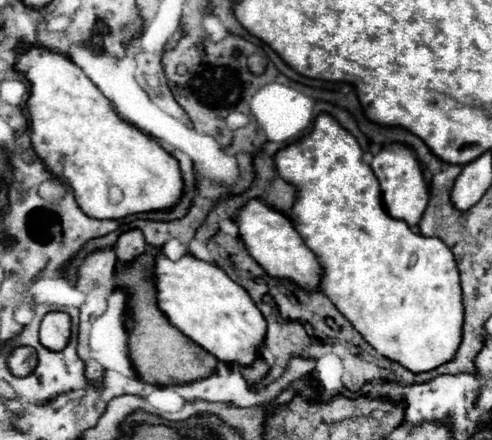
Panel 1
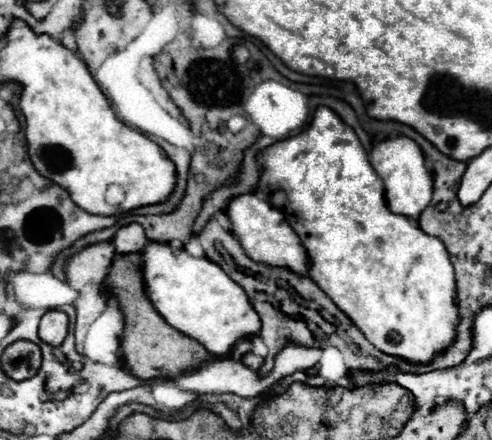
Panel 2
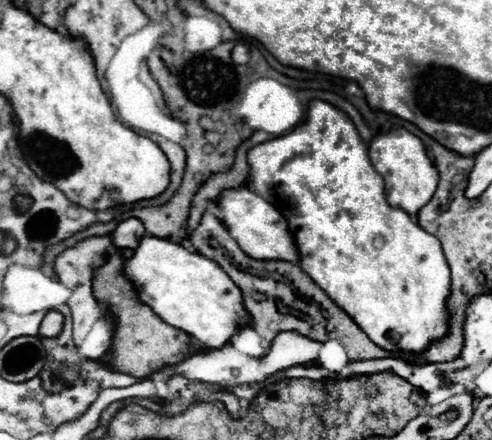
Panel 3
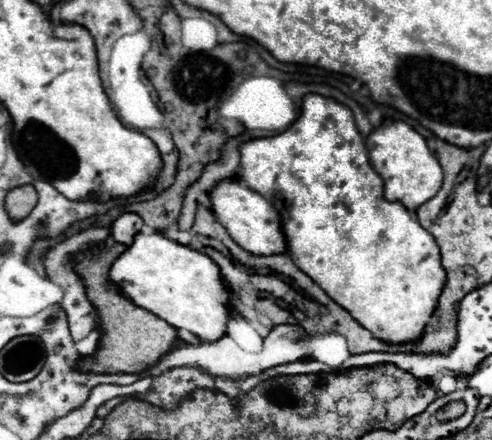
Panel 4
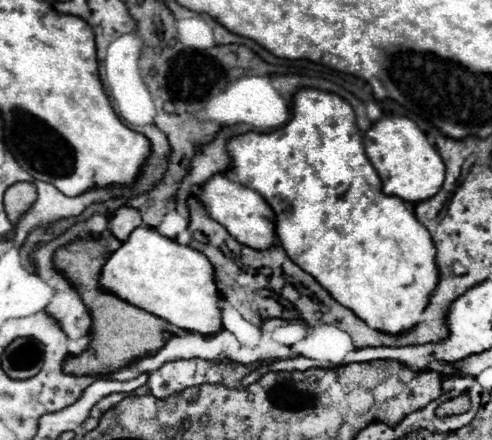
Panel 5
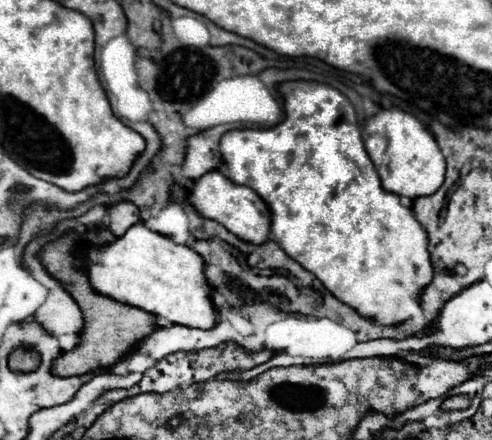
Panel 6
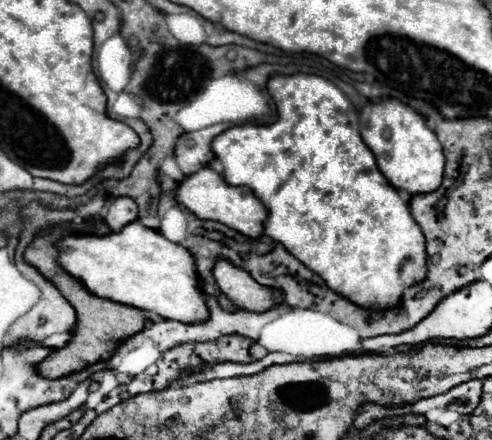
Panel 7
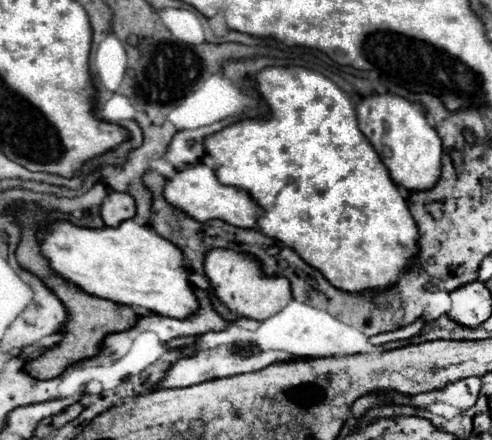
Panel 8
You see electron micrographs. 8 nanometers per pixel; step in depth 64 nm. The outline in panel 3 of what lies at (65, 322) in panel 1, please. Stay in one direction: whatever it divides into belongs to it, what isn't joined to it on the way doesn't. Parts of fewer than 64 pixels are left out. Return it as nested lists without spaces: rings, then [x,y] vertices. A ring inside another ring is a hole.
[[[56,310],[48,312],[48,314],[44,316],[44,320],[42,320],[40,336],[46,336],[46,338],[56,336],[56,332],[60,332],[60,328],[62,328],[62,322],[64,322],[64,318],[62,318],[60,312],[56,312]]]

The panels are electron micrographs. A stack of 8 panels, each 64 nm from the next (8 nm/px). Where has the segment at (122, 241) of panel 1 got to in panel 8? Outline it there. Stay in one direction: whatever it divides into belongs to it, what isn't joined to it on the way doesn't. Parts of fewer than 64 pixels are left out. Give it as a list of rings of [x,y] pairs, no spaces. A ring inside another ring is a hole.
[[[110,190],[100,206],[100,214],[102,214],[102,220],[106,226],[116,226],[136,214],[134,198],[124,192]]]

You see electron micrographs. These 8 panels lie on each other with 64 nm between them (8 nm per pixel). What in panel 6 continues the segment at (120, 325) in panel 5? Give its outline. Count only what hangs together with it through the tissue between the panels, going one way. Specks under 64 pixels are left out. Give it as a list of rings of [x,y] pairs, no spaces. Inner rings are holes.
[[[98,226],[98,228],[88,228],[86,232],[68,232],[62,238],[44,244],[42,252],[40,252],[40,262],[46,268],[46,272],[50,276],[54,276],[64,290],[76,300],[76,304],[82,310],[84,316],[84,328],[80,332],[80,344],[76,348],[72,348],[70,352],[62,352],[54,362],[52,362],[52,374],[54,376],[78,376],[78,374],[86,374],[92,372],[96,368],[110,368],[112,364],[116,364],[122,354],[126,354],[130,348],[134,348],[140,338],[148,336],[148,332],[152,332],[152,328],[156,328],[156,320],[152,314],[116,302],[108,296],[102,296],[98,292],[92,290],[88,276],[80,270],[80,264],[74,260],[72,252],[76,250],[76,246],[80,244],[80,240],[84,244],[106,244],[116,240],[116,236],[106,228],[106,226]]]

